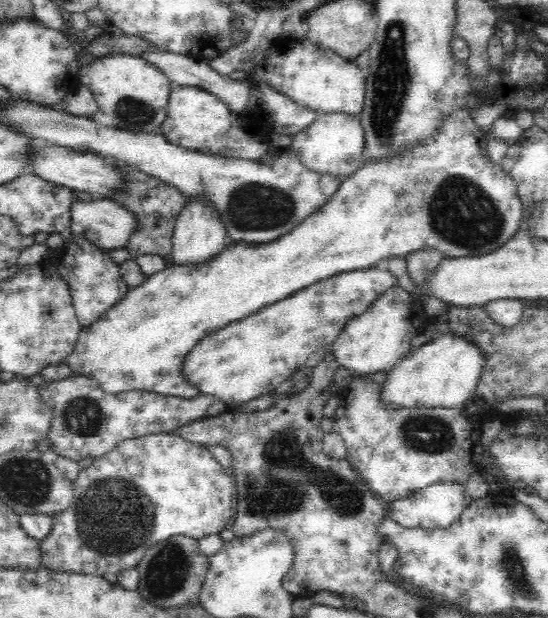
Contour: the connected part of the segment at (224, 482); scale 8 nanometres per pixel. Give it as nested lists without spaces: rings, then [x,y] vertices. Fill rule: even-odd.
[[[171,433],[153,434],[141,436],[138,438],[128,439],[119,444],[114,450],[109,451],[107,455],[95,459],[91,467],[82,468],[80,475],[73,481],[73,501],[68,509],[61,511],[52,517],[51,532],[39,542],[41,549],[42,566],[49,571],[56,572],[71,572],[81,575],[104,576],[106,573],[111,573],[116,576],[130,569],[137,569],[138,563],[141,561],[145,551],[156,545],[158,542],[163,542],[170,539],[174,535],[186,535],[196,540],[208,537],[208,535],[220,533],[228,528],[234,520],[235,502],[236,502],[236,486],[235,479],[232,479],[228,472],[216,462],[212,451],[205,445],[192,443],[190,440],[184,440],[180,436]]]

